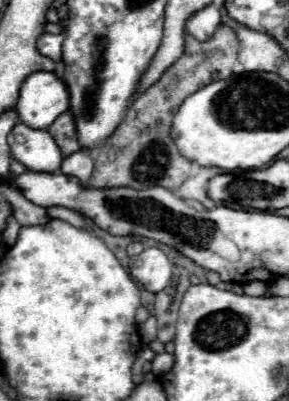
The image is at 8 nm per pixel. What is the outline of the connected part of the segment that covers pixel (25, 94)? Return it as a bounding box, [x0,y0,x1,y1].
[17,72,69,128]

